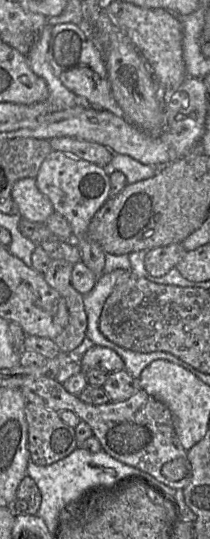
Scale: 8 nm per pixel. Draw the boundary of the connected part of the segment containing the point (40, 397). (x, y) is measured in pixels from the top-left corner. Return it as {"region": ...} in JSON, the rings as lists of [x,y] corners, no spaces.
{"region":[[[38,379],[19,388],[29,403],[55,411],[69,410],[85,421],[92,429],[102,449],[116,460],[150,474],[166,486],[182,490],[191,480],[190,472],[179,481],[171,481],[162,473],[163,466],[175,459],[187,459],[187,451],[181,445],[174,429],[170,409],[160,400],[138,391],[129,399],[91,405],[69,393],[56,379]]]}

